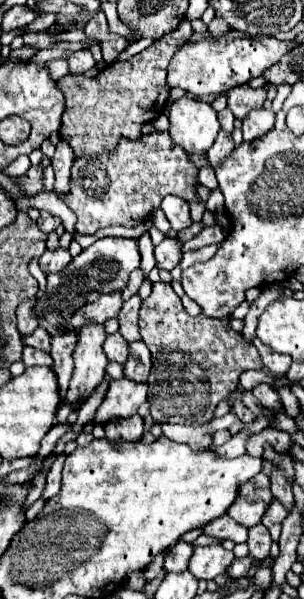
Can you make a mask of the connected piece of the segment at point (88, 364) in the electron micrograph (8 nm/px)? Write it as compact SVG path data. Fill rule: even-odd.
M88 320L78 330L78 342L74 348L74 374L70 380L70 388L66 394L66 402L80 402L86 400L94 388L106 376L108 358L102 350L106 332L104 324Z

